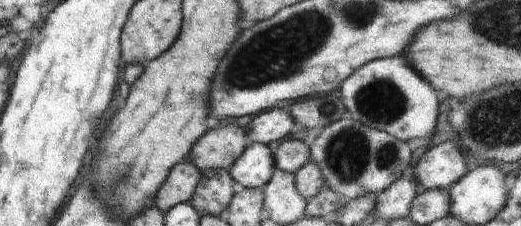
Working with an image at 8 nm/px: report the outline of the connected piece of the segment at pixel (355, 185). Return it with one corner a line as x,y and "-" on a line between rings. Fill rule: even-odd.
352,118
327,125
309,146
311,162
317,164
327,188
337,192
343,202
357,200
365,194
378,195
393,182
408,174
413,165
413,146
395,136
369,128

